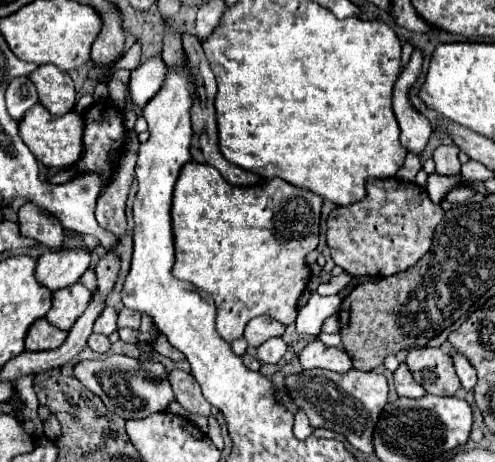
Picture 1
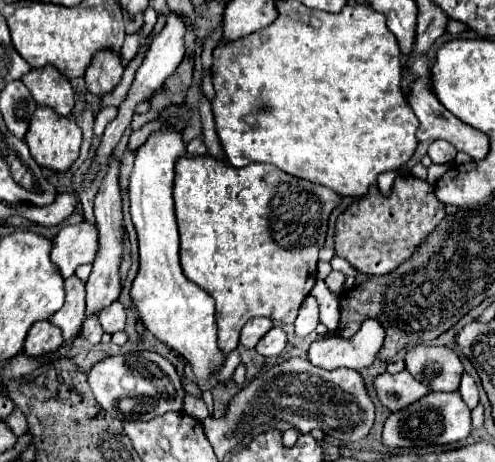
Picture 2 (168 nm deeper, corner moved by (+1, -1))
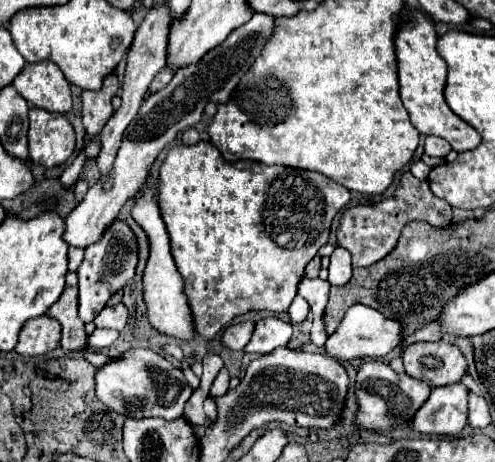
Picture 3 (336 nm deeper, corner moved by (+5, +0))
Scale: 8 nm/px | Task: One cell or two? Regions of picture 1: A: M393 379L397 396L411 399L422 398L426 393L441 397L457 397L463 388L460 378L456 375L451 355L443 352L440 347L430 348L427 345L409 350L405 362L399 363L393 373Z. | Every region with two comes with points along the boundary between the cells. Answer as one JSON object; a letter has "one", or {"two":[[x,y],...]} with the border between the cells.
{"A":{"two":[[405,362],[411,375],[427,392]]}}

